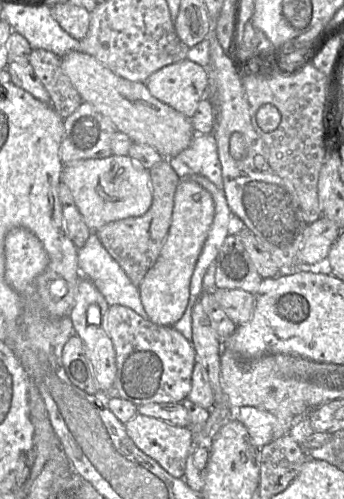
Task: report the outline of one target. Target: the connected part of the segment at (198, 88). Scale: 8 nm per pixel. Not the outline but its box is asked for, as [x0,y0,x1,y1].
[145,58,209,119]

